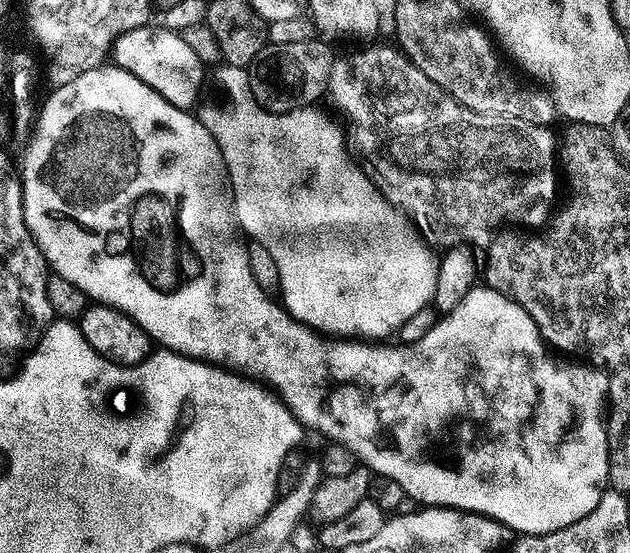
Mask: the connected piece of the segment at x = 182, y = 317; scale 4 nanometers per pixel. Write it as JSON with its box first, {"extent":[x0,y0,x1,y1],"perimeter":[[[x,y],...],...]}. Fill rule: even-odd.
{"extent":[22,64,608,536],"perimeter":[[[101,64],[95,66],[92,70],[82,72],[82,76],[78,76],[74,80],[70,80],[70,84],[62,84],[55,87],[51,91],[53,94],[45,100],[44,106],[39,107],[38,115],[34,121],[34,131],[31,133],[28,148],[24,152],[24,174],[22,173],[22,193],[24,196],[24,223],[28,229],[28,235],[36,242],[36,247],[42,252],[45,262],[48,263],[51,273],[63,276],[65,280],[70,280],[70,284],[76,285],[77,288],[82,288],[82,292],[86,292],[86,296],[93,302],[102,306],[113,306],[114,309],[120,310],[130,320],[134,320],[134,324],[138,324],[157,347],[165,350],[173,350],[175,354],[181,354],[187,358],[196,358],[200,362],[210,362],[218,366],[223,366],[226,370],[231,370],[235,373],[242,374],[246,378],[259,380],[261,383],[267,384],[278,395],[281,402],[287,406],[288,411],[300,421],[301,427],[312,430],[317,430],[322,434],[329,443],[337,442],[346,448],[350,448],[350,452],[355,456],[357,463],[363,464],[372,471],[373,475],[381,474],[382,476],[390,476],[390,480],[397,482],[405,495],[409,499],[412,498],[416,504],[423,504],[425,507],[430,506],[446,506],[449,510],[467,510],[474,514],[481,514],[485,518],[492,518],[495,522],[501,522],[504,526],[508,526],[517,535],[523,536],[525,534],[549,534],[558,528],[566,528],[570,524],[574,524],[578,520],[582,520],[582,516],[586,516],[590,512],[594,512],[594,508],[599,504],[600,498],[606,492],[608,486],[608,427],[606,425],[606,395],[608,392],[608,375],[602,370],[596,369],[595,366],[587,364],[576,364],[573,370],[560,370],[560,366],[551,358],[549,347],[546,345],[544,337],[538,332],[538,328],[534,324],[534,320],[529,316],[525,310],[522,309],[517,302],[507,298],[498,290],[493,290],[487,284],[477,284],[473,286],[470,292],[466,292],[466,296],[462,296],[462,300],[458,300],[458,308],[454,308],[448,314],[439,317],[433,321],[432,327],[426,332],[426,336],[422,336],[422,340],[417,342],[410,342],[407,344],[395,344],[396,346],[384,346],[388,344],[367,344],[362,340],[321,340],[307,329],[304,329],[300,324],[288,315],[287,310],[283,305],[277,301],[271,302],[270,299],[264,295],[262,287],[256,283],[256,278],[252,275],[252,258],[248,255],[249,243],[242,237],[241,231],[238,229],[236,220],[236,212],[232,209],[232,186],[228,182],[228,169],[222,160],[222,152],[218,148],[218,144],[214,140],[214,136],[202,123],[195,113],[187,110],[179,110],[174,104],[170,104],[162,96],[158,96],[158,92],[154,92],[154,88],[150,88],[146,84],[142,84],[142,80],[138,80],[130,72],[126,72],[121,66],[115,64]],[[332,382],[352,382],[352,410],[324,410],[324,401],[328,398],[328,389],[331,388]]]}

